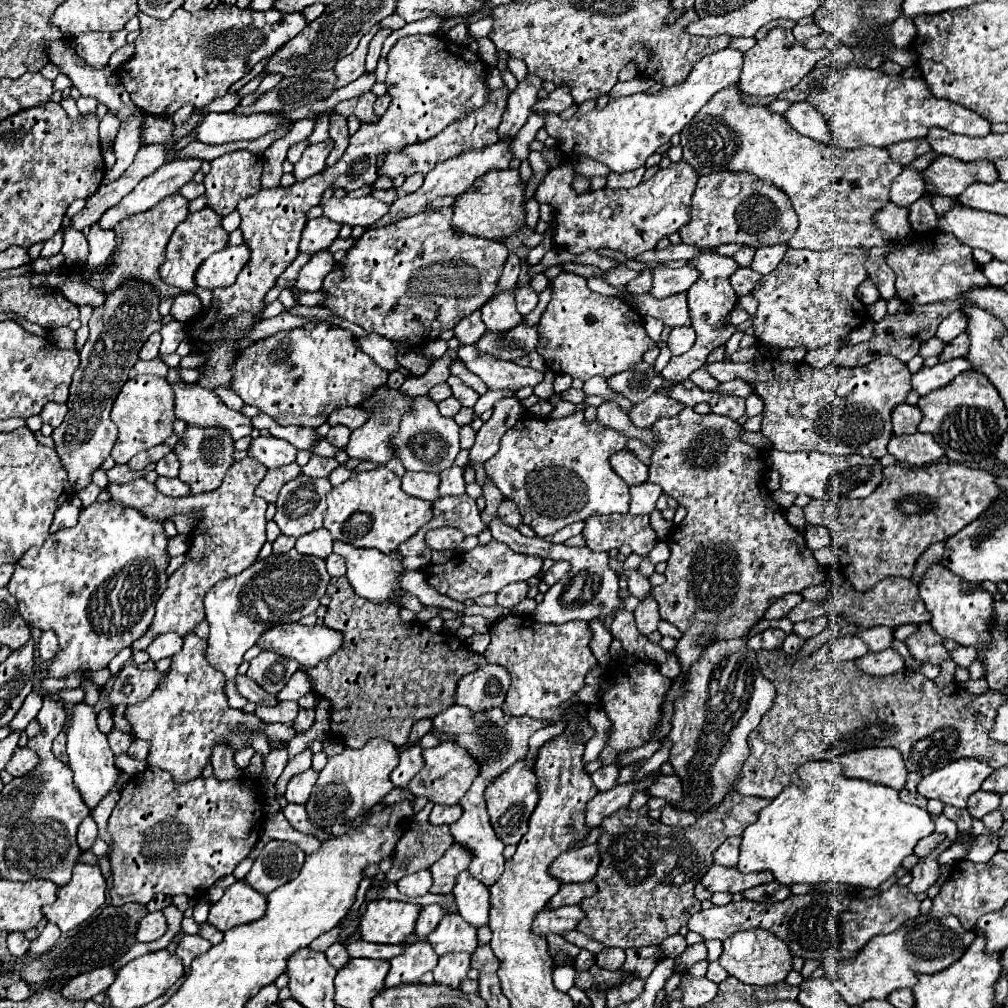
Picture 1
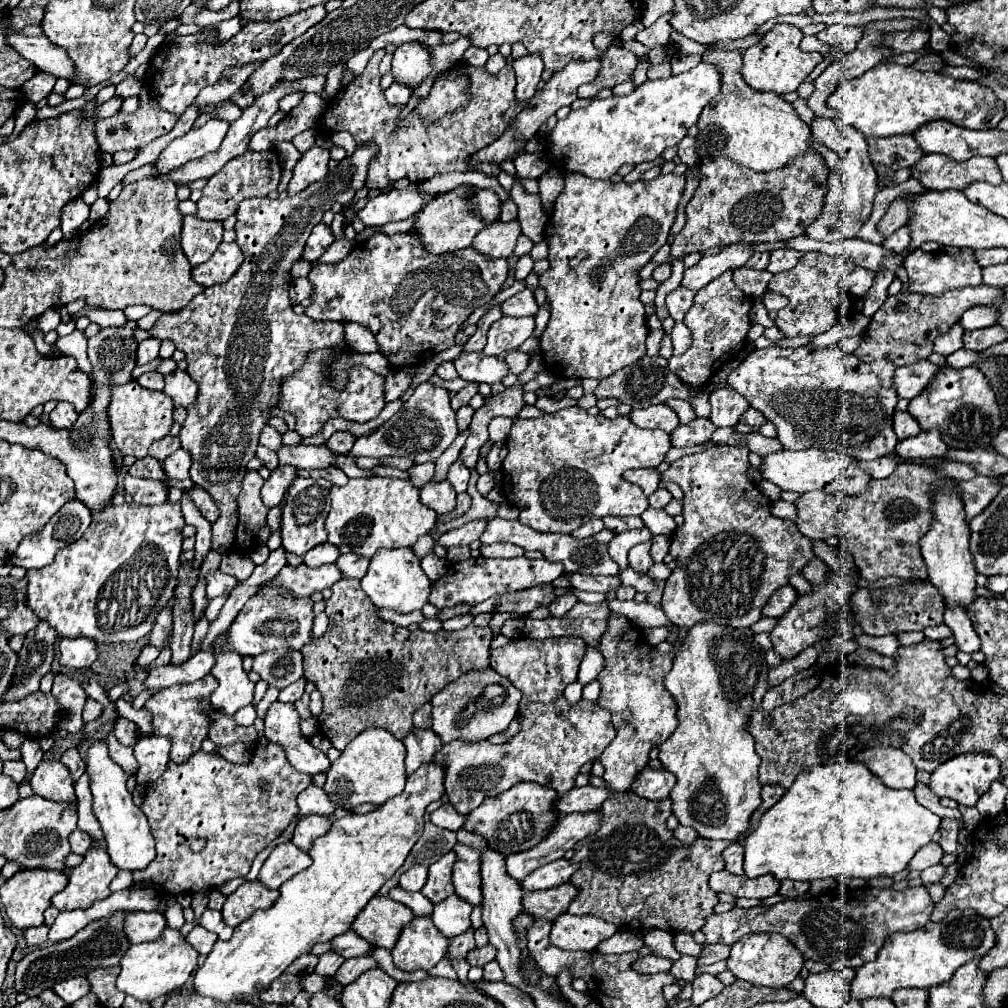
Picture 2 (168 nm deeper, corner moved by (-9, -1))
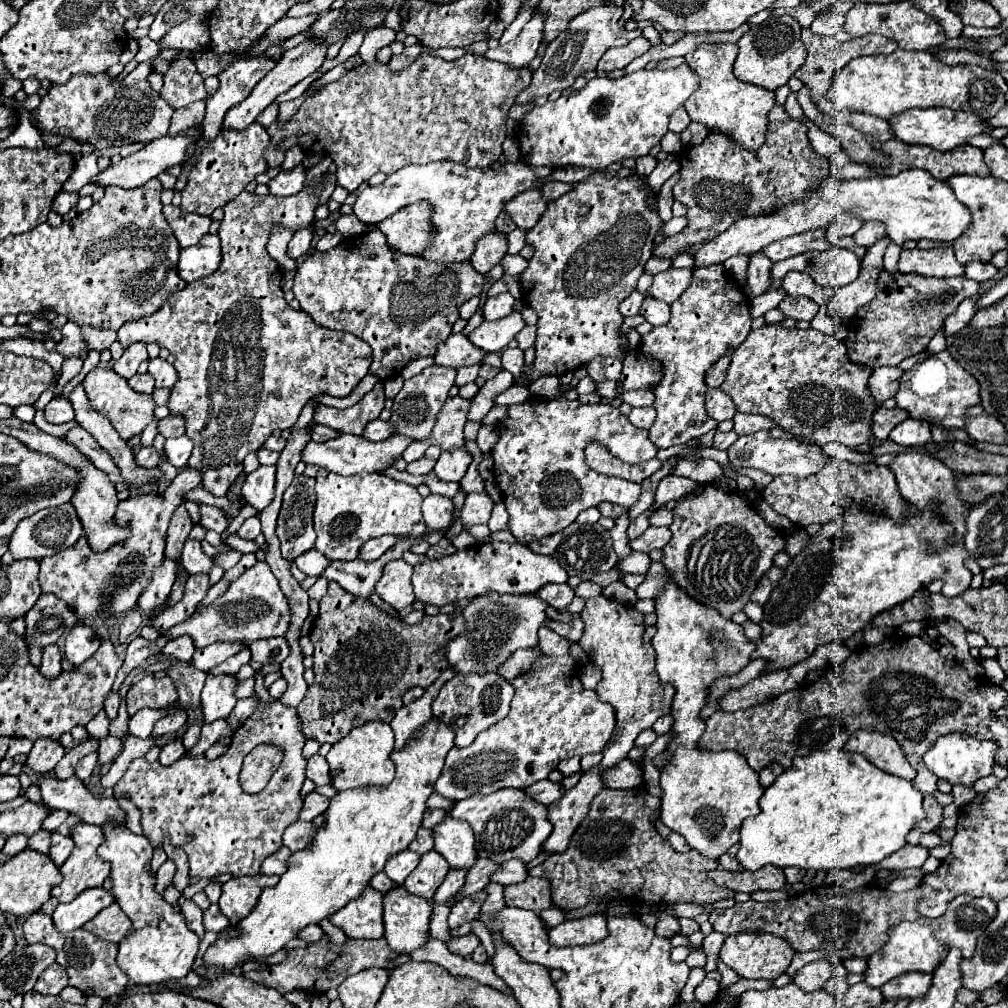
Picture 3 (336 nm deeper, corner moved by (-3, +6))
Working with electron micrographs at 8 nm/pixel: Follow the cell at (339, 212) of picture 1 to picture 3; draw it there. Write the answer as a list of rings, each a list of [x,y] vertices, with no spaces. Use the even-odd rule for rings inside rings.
[[[452,161],[406,165],[404,169],[388,175],[384,183],[376,187],[366,187],[354,203],[354,215],[364,223],[380,223],[392,217],[402,207],[426,199],[434,207],[432,221],[436,225],[438,237],[422,255],[430,261],[442,261],[442,263],[466,261],[472,255],[476,239],[496,229],[494,219],[504,209],[504,201],[512,199],[520,191],[532,189],[536,179],[538,177],[522,161],[504,163],[498,171],[470,169],[462,163],[452,163]]]

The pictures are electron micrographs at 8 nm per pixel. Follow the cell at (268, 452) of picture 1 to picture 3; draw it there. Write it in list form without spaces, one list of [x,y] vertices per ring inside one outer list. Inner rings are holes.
[[[340,435],[336,439],[320,443],[320,445],[316,445],[314,441],[308,441],[306,447],[302,449],[300,459],[304,463],[314,463],[314,465],[324,467],[324,469],[338,473],[338,475],[356,475],[362,471],[380,473],[382,469],[390,467],[394,463],[394,459],[400,457],[408,445],[410,445],[408,437],[400,437],[400,435],[388,437],[386,441],[380,441],[380,443],[372,443],[372,441],[368,441],[364,437],[356,437],[356,435]]]

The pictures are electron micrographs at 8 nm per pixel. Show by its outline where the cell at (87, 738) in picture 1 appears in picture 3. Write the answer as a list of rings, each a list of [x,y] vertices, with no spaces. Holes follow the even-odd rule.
[[[116,821],[102,825],[102,833],[104,841],[98,847],[98,857],[110,863],[112,895],[132,919],[132,931],[118,945],[118,967],[128,975],[130,983],[136,985],[158,985],[168,979],[184,977],[196,959],[200,939],[186,927],[182,913],[174,913],[172,905],[154,891],[154,875],[148,873],[154,851],[150,841]]]

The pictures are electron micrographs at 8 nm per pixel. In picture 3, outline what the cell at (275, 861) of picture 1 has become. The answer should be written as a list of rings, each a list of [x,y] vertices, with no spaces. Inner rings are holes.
[[[282,847],[276,853],[268,855],[260,867],[260,875],[282,875],[288,869],[290,855],[292,855],[292,851],[288,847]]]

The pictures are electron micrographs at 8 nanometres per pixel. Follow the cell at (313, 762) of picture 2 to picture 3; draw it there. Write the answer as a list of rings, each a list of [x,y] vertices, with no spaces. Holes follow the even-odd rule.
[[[312,755],[306,761],[306,777],[312,779],[316,785],[328,785],[330,775],[328,775],[328,761],[322,755]]]

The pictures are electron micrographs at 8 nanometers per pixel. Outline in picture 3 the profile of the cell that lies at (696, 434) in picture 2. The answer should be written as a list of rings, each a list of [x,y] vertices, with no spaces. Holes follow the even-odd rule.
[[[710,265],[710,267],[696,267],[694,269],[694,277],[690,287],[684,291],[684,295],[672,303],[672,319],[662,325],[662,327],[654,327],[648,335],[642,337],[642,345],[640,349],[650,355],[656,357],[658,361],[662,361],[664,365],[664,377],[662,381],[654,387],[654,395],[656,395],[656,411],[658,417],[654,421],[654,425],[650,427],[650,439],[656,447],[666,449],[672,445],[682,445],[692,437],[702,437],[704,433],[708,433],[710,429],[714,429],[718,425],[718,421],[710,419],[706,415],[704,409],[704,393],[706,393],[706,383],[704,383],[704,373],[732,347],[738,347],[750,333],[750,303],[746,293],[742,293],[736,283],[726,275],[724,265]]]

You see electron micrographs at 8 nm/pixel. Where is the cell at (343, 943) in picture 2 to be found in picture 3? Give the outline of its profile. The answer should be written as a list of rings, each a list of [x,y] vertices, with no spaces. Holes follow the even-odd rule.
[[[308,925],[308,927],[304,927],[304,929],[298,933],[298,937],[300,937],[300,939],[306,939],[306,941],[310,941],[310,943],[318,943],[320,939],[326,937],[326,933],[324,933],[324,929],[322,929],[320,925]]]

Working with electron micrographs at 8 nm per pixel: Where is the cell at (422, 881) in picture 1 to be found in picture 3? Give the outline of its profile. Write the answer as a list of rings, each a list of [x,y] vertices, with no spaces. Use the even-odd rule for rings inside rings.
[[[402,851],[402,853],[398,853],[396,857],[388,859],[388,863],[384,865],[384,873],[386,873],[394,883],[402,885],[404,879],[416,869],[418,861],[420,861],[420,855],[416,855],[416,853],[412,853],[412,851]]]

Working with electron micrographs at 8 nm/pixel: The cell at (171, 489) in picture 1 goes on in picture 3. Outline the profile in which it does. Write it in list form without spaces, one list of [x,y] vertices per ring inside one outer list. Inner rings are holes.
[[[200,505],[200,525],[206,529],[214,529],[216,533],[224,533],[228,529],[228,521],[220,509],[210,505]]]

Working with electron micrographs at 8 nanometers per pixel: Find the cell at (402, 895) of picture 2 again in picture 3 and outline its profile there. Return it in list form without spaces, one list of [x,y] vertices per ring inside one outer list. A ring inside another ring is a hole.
[[[378,873],[376,877],[372,877],[370,887],[376,889],[376,891],[380,891],[380,893],[388,893],[390,889],[396,887],[396,883],[392,883],[392,881],[386,877],[386,873]]]

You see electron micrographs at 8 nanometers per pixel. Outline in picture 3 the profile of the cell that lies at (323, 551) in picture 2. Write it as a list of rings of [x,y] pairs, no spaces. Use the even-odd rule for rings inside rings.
[[[310,549],[308,553],[302,553],[300,557],[296,557],[294,563],[296,563],[296,567],[298,567],[300,571],[304,571],[306,575],[316,575],[316,577],[320,577],[322,571],[324,571],[324,567],[328,565],[328,559],[326,559],[324,555],[320,555],[320,551]]]

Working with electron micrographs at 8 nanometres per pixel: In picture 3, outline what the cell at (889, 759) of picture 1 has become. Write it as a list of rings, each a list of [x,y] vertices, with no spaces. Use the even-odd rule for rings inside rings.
[[[856,731],[846,743],[846,749],[862,753],[870,763],[888,775],[896,775],[908,781],[912,781],[916,775],[894,737],[876,731]]]

